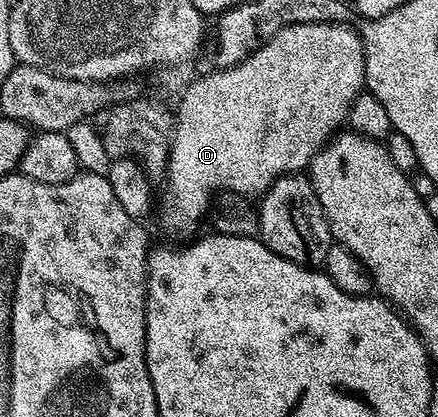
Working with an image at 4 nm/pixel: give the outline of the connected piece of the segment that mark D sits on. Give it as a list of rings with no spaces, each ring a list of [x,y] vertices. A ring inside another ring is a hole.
[[[345,22],[292,24],[279,30],[243,62],[212,71],[191,81],[175,107],[167,169],[169,185],[161,208],[161,216],[173,232],[195,231],[213,192],[220,188],[237,196],[261,198],[280,176],[308,169],[348,121],[349,108],[365,88],[365,51],[360,31],[348,28]]]

